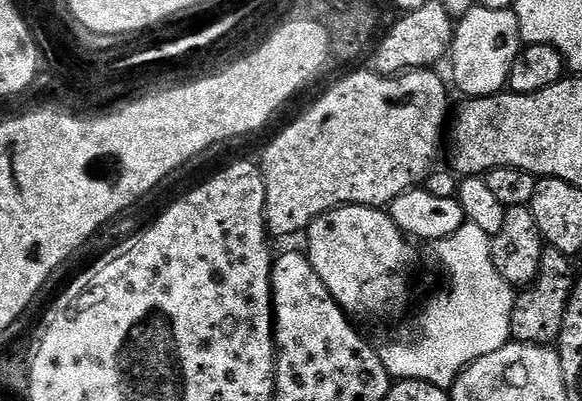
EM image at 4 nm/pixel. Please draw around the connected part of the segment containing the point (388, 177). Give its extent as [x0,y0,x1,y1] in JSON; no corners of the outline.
[261,69,451,238]

